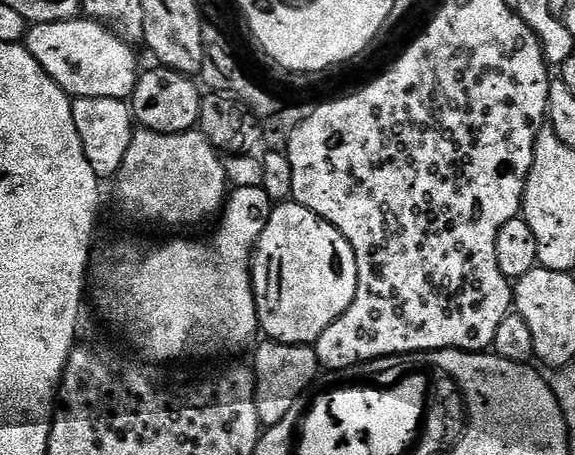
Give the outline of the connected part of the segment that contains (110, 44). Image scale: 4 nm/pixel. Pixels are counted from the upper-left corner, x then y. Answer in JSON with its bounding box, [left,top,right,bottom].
[27,18,141,99]

